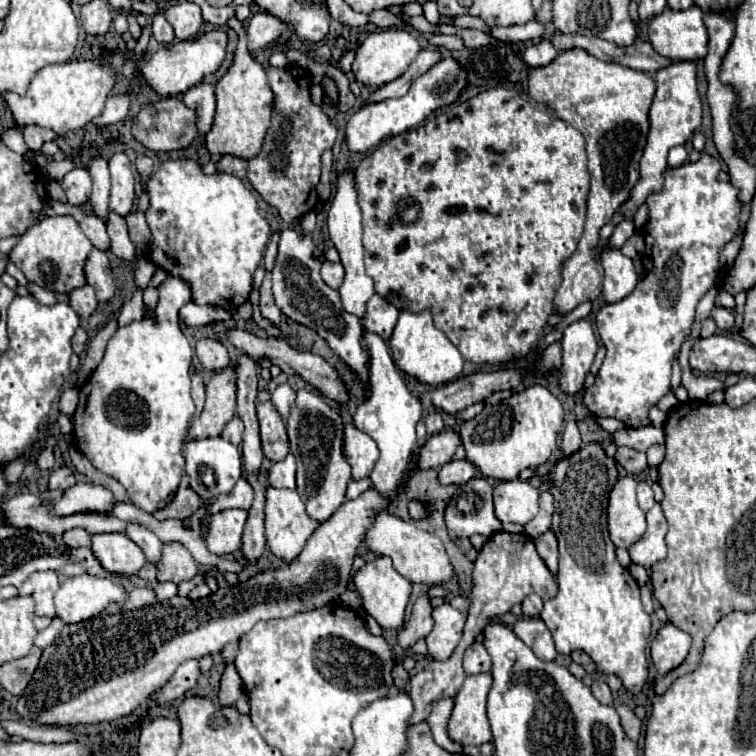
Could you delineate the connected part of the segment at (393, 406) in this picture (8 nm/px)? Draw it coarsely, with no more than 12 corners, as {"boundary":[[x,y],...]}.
{"boundary":[[362,334],[370,398],[354,426],[380,448],[374,488],[402,492],[424,408],[378,334]]}

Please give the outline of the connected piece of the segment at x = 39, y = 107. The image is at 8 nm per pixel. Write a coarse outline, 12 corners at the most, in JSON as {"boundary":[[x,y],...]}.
{"boundary":[[104,62],[44,66],[4,98],[20,128],[66,134],[102,112],[116,84]]}

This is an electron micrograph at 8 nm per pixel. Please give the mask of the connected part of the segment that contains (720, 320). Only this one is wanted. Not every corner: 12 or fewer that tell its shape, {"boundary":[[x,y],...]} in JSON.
{"boundary":[[714,306],[708,316],[716,326],[730,330],[734,314],[726,308]]}

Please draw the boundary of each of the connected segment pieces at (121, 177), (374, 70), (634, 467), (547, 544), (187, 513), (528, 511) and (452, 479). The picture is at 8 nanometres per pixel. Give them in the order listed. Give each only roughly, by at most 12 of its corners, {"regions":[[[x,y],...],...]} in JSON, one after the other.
{"regions":[[[124,152],[110,158],[110,208],[126,216],[134,204],[134,174]],[[406,28],[378,30],[358,48],[352,72],[366,86],[400,78],[418,56]],[[620,446],[616,462],[628,474],[648,468],[646,454]],[[554,532],[534,540],[536,550],[552,574],[558,570],[558,540]],[[182,482],[166,508],[154,510],[156,520],[190,518],[200,498]],[[518,478],[494,484],[500,522],[538,514],[536,486]],[[452,460],[438,470],[438,482],[464,484],[476,474],[468,460]]]}

